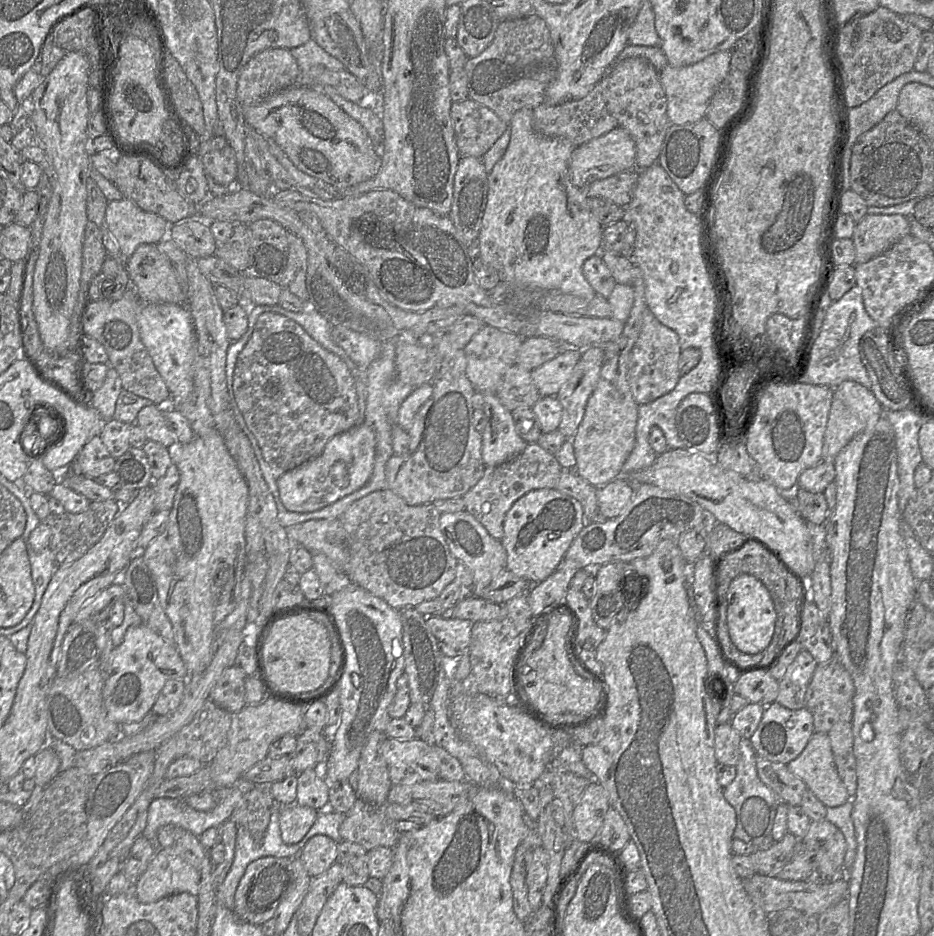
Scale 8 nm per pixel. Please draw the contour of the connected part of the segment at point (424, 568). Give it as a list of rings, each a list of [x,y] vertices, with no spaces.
[[[389,489],[377,490],[354,501],[338,518],[348,535],[350,559],[346,574],[353,584],[383,599],[396,610],[437,598],[455,580],[458,560],[451,554],[440,529],[440,512],[432,503],[410,505]]]

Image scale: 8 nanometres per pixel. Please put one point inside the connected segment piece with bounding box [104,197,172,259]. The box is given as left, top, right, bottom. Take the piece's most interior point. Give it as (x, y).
(130, 226)

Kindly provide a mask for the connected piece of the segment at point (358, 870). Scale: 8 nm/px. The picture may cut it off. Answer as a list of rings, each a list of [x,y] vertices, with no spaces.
[[[341,841],[337,846],[337,863],[341,865],[344,883],[350,886],[363,886],[369,877],[367,850],[361,845]]]

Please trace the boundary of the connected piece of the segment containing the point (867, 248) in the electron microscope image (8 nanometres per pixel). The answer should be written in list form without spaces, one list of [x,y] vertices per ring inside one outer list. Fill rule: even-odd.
[[[866,214],[855,225],[852,236],[856,249],[855,264],[883,254],[909,234],[910,224],[903,215]]]

